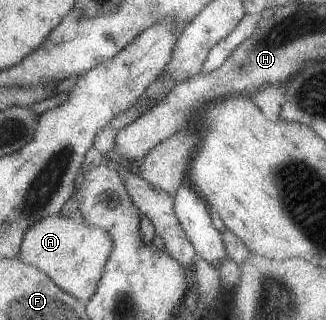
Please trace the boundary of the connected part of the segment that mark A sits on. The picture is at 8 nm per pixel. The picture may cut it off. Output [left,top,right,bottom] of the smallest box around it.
[17,214,111,303]

